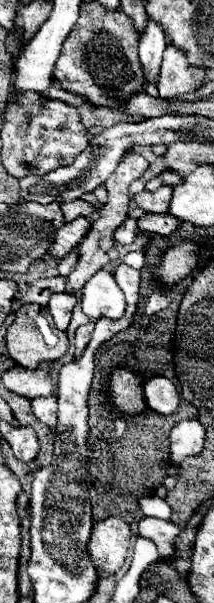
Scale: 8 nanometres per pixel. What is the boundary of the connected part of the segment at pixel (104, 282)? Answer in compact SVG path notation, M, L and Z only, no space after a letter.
M98 270L82 288L82 310L92 320L102 316L120 318L124 306L124 292L120 292L120 286L108 270Z

